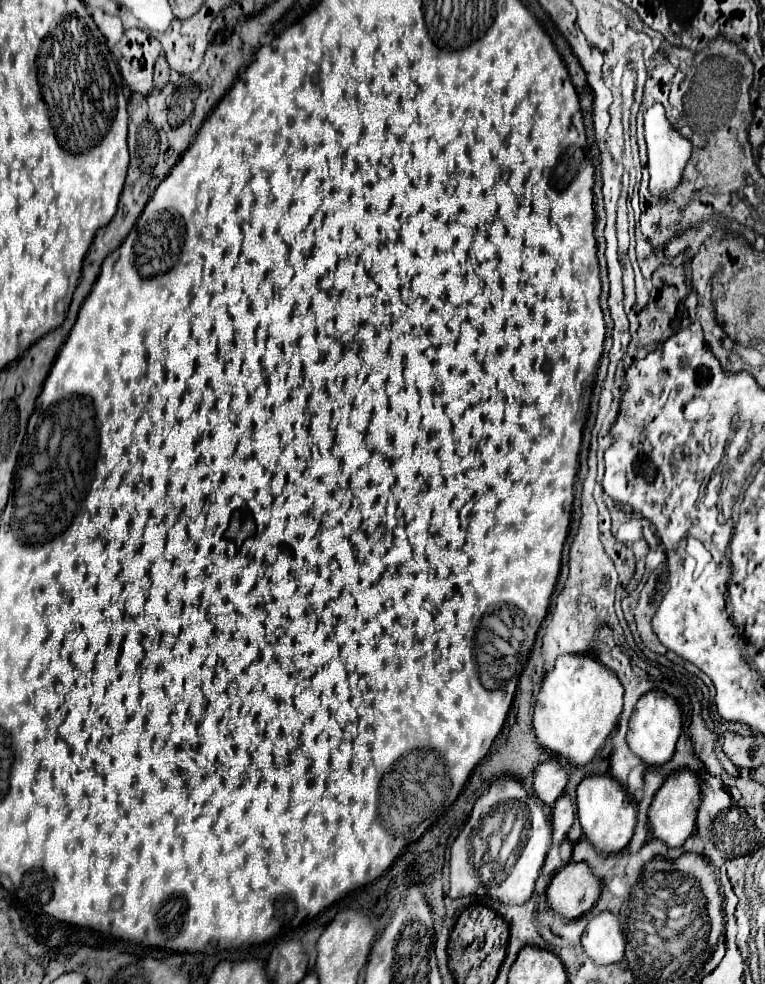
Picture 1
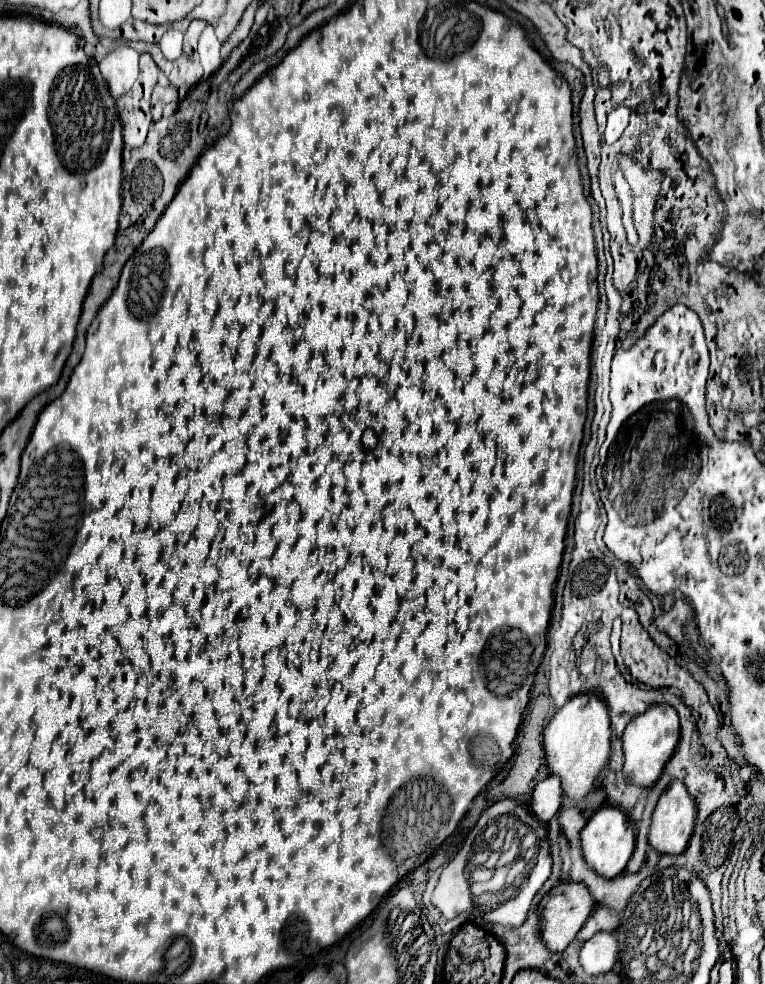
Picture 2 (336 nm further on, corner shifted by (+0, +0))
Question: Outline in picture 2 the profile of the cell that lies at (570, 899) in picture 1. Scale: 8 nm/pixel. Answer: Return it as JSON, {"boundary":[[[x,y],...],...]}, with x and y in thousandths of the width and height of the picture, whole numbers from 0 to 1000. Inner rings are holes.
{"boundary":[[[733,896],[731,900],[725,900],[718,909],[712,909],[712,913],[707,915],[707,921],[705,921],[707,951],[712,955],[712,961],[720,967],[736,967],[752,955],[754,947],[767,937],[767,933],[775,927],[775,923],[778,923],[778,917],[775,917],[770,904],[765,902],[765,898]]]}

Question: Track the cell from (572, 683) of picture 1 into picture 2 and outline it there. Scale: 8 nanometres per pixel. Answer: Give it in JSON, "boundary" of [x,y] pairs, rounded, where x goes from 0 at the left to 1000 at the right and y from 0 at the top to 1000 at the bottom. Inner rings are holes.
{"boundary":[[[757,705],[746,709],[736,720],[725,724],[718,738],[710,744],[712,772],[720,787],[731,789],[736,795],[736,805],[749,813],[762,813],[773,803],[796,772],[799,740],[796,722],[780,705]]]}

